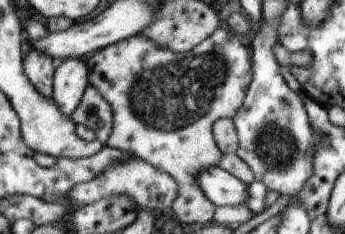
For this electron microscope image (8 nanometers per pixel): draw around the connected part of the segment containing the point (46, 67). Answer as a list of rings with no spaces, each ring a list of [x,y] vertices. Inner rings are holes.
[[[32,47],[26,54],[24,67],[32,85],[44,97],[53,99],[55,73],[57,70],[56,61]]]

